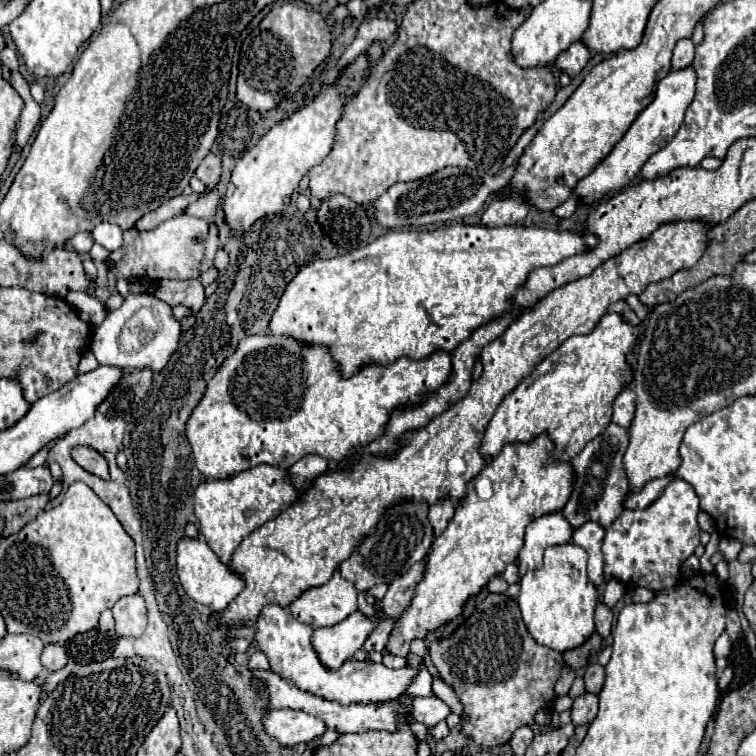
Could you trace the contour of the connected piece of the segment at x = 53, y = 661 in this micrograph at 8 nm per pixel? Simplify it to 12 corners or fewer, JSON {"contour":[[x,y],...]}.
{"contour":[[46,644],[42,664],[54,672],[68,662],[66,650],[58,644]]}

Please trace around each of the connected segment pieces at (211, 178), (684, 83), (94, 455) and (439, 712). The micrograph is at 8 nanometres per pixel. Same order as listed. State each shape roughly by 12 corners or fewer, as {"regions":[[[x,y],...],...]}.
{"regions":[[[208,154],[196,168],[196,176],[206,186],[220,180],[220,156]],[[692,68],[672,70],[610,154],[576,182],[590,206],[628,186],[684,122]],[[88,446],[72,448],[84,470],[108,480],[108,462]],[[440,698],[412,700],[412,714],[426,728],[446,720],[450,708]]]}

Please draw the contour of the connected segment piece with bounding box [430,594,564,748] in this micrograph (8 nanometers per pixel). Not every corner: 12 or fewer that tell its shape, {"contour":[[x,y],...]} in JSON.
{"contour":[[488,594],[430,644],[462,732],[506,744],[550,708],[562,654]]}

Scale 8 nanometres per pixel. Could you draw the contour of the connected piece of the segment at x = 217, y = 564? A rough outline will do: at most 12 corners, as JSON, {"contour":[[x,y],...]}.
{"contour":[[204,538],[180,540],[186,594],[222,612],[246,586]]}

